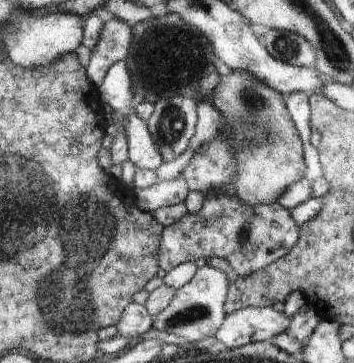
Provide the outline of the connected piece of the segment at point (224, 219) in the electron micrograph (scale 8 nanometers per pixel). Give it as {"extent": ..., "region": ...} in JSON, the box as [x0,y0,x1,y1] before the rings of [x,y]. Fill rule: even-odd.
{"extent":[160,191,298,277],"region":[[[231,191],[209,193],[203,196],[203,203],[195,213],[187,212],[173,224],[163,228],[160,237],[160,267],[166,273],[176,265],[185,262],[201,263],[207,258],[225,260],[239,277],[253,273],[283,257],[298,240],[298,225],[293,221],[290,211],[277,202],[270,204],[245,205]]]}

